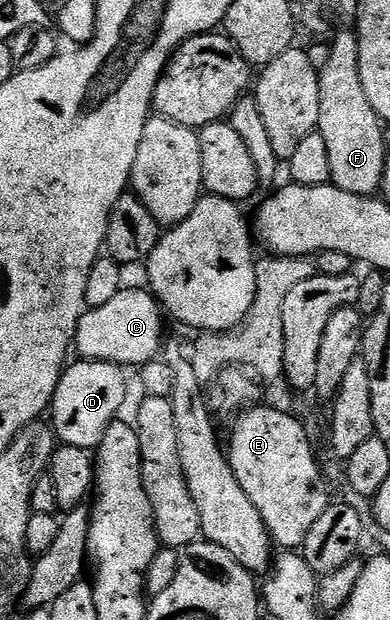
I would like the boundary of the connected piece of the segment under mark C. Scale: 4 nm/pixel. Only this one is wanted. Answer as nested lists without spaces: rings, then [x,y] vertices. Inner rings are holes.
[[[124,288],[106,304],[90,307],[75,329],[74,349],[88,362],[116,362],[118,366],[142,368],[160,357],[165,346],[163,338],[164,311],[150,289]]]

